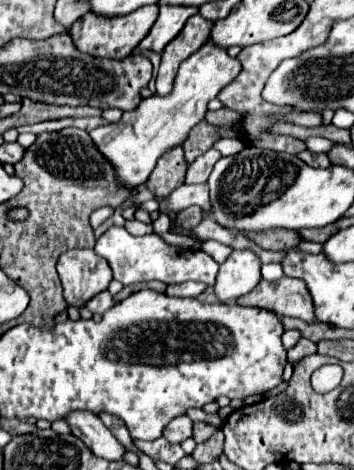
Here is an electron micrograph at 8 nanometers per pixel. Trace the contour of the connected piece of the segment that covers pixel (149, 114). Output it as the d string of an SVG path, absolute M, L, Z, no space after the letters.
M209 39L197 53L193 53L187 61L181 63L173 91L167 97L153 95L149 99L143 99L133 111L125 111L121 121L93 129L89 135L91 139L95 139L97 149L119 171L121 185L137 187L145 183L151 171L155 169L157 159L167 149L181 145L187 139L189 131L205 117L207 103L215 99L217 93L239 75L239 71L241 71L239 59L229 57L227 49L217 47Z

